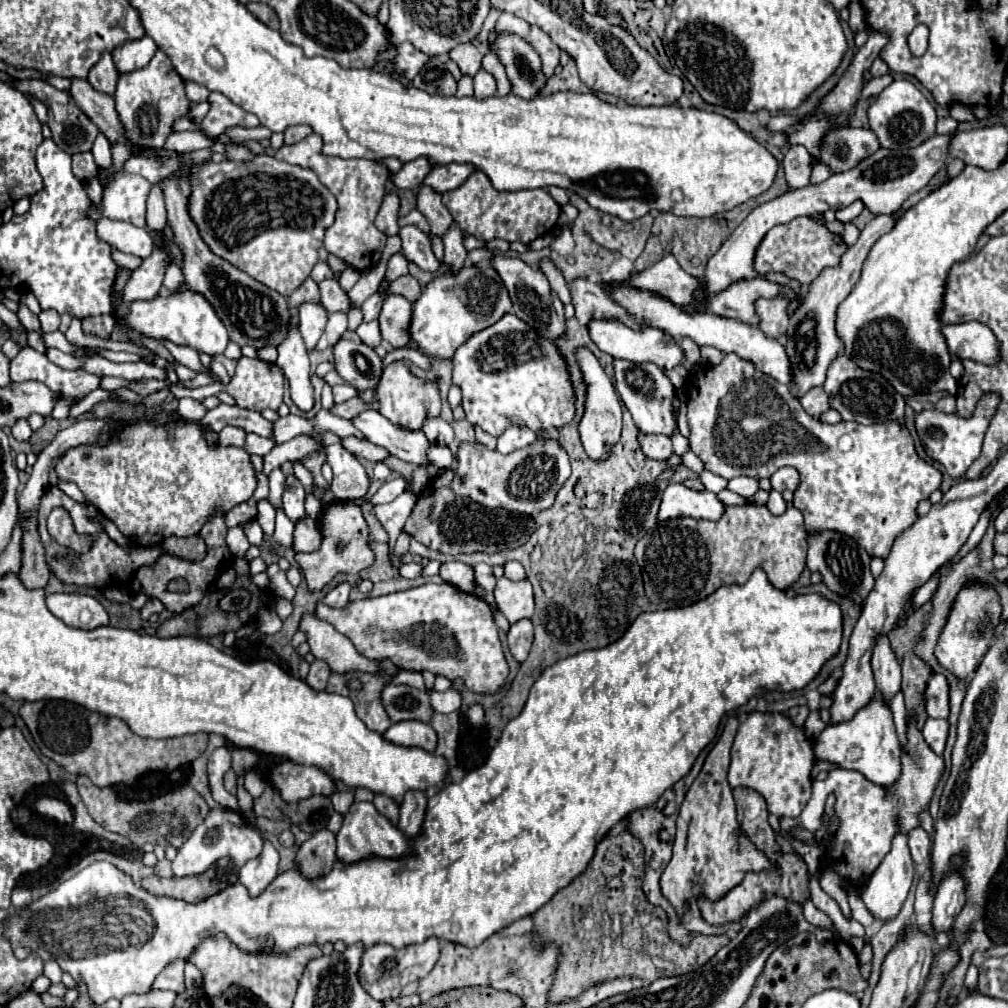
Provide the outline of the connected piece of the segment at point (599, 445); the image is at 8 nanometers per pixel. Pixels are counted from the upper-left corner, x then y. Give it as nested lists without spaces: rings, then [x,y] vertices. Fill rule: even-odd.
[[[587,347],[575,349],[575,359],[577,359],[577,365],[581,369],[583,383],[587,387],[585,411],[583,411],[583,417],[581,417],[579,425],[577,425],[581,445],[583,445],[585,455],[589,459],[605,461],[611,455],[611,449],[619,441],[619,435],[621,435],[621,401],[617,399],[617,393],[613,391],[611,379],[605,375],[605,371],[601,369],[597,357]]]

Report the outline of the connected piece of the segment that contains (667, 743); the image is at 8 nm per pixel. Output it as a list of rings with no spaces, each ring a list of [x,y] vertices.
[[[755,569],[749,577],[749,581],[745,585],[721,585],[715,593],[711,593],[709,597],[689,605],[689,607],[679,607],[679,609],[665,609],[665,611],[653,611],[653,613],[641,613],[633,625],[627,629],[627,633],[611,643],[609,647],[603,649],[593,649],[593,651],[583,651],[565,659],[559,659],[555,665],[547,667],[541,677],[533,683],[529,697],[525,701],[523,711],[511,719],[507,723],[507,727],[503,729],[503,735],[499,739],[499,743],[493,747],[489,761],[467,773],[463,777],[463,781],[459,783],[449,783],[445,785],[439,793],[435,793],[429,803],[427,803],[427,817],[423,823],[423,833],[413,839],[413,857],[407,859],[365,859],[361,863],[353,863],[353,865],[343,865],[341,861],[335,861],[333,871],[327,877],[321,879],[305,879],[297,869],[291,869],[287,873],[281,873],[279,877],[273,879],[273,883],[257,897],[257,899],[249,899],[245,887],[241,887],[239,883],[235,883],[233,887],[227,887],[225,891],[201,901],[201,903],[181,903],[177,899],[165,899],[165,897],[153,897],[149,895],[145,889],[141,889],[137,883],[133,883],[129,879],[129,875],[125,875],[121,869],[113,867],[111,863],[105,861],[97,861],[93,865],[89,865],[87,869],[83,869],[81,873],[77,873],[75,877],[71,877],[69,881],[61,883],[55,891],[47,893],[45,897],[41,897],[39,901],[31,903],[29,907],[21,909],[21,911],[11,911],[11,919],[5,921],[7,927],[7,939],[13,943],[13,949],[17,951],[17,957],[25,957],[29,951],[39,951],[41,959],[53,959],[61,965],[63,971],[71,973],[73,979],[77,981],[85,981],[87,989],[89,989],[89,997],[95,1005],[103,1005],[105,1001],[117,997],[121,999],[123,995],[129,993],[147,993],[155,981],[155,977],[161,973],[161,969],[171,963],[173,959],[187,959],[193,951],[193,947],[197,947],[197,943],[201,943],[201,939],[209,937],[209,935],[217,935],[217,933],[227,933],[229,939],[233,939],[233,943],[237,943],[237,947],[241,947],[247,953],[257,953],[257,949],[263,945],[263,941],[267,937],[275,939],[275,947],[271,953],[277,951],[291,951],[293,947],[299,947],[301,943],[317,943],[323,945],[325,941],[343,941],[345,945],[353,945],[357,941],[365,943],[365,947],[373,945],[373,943],[393,943],[393,947],[405,947],[409,943],[423,943],[427,937],[439,937],[439,939],[449,939],[467,947],[477,947],[481,945],[487,937],[491,937],[493,933],[501,931],[503,927],[515,923],[521,917],[533,915],[537,909],[541,909],[561,887],[567,887],[583,869],[585,863],[589,863],[589,859],[593,857],[593,851],[597,847],[597,843],[605,837],[605,833],[619,823],[621,819],[625,819],[629,813],[637,811],[637,809],[645,809],[651,807],[665,789],[673,787],[681,777],[685,777],[689,773],[689,769],[693,767],[697,755],[715,739],[721,717],[741,705],[745,705],[751,697],[757,695],[765,695],[771,691],[795,691],[795,689],[803,689],[809,681],[813,681],[821,667],[839,653],[839,645],[841,645],[841,635],[843,635],[843,613],[841,607],[831,601],[825,599],[819,593],[809,593],[809,595],[787,595],[781,589],[775,589],[765,571],[763,569]]]

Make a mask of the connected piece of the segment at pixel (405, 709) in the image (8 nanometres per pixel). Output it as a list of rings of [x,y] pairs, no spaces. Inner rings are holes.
[[[389,683],[381,693],[387,715],[393,723],[405,719],[417,719],[429,723],[433,717],[433,707],[429,701],[429,691],[419,691],[409,685]]]

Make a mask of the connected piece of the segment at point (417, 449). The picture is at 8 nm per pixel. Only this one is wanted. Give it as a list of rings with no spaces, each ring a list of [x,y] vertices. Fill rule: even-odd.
[[[361,411],[351,419],[351,423],[375,445],[385,447],[391,455],[409,461],[413,465],[425,465],[427,457],[425,451],[431,447],[423,431],[411,431],[399,427],[385,419],[377,411]]]

